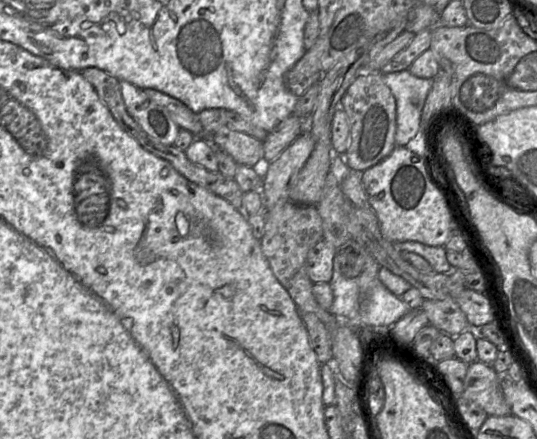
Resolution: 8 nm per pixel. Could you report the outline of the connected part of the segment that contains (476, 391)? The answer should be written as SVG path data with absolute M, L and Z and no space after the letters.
M477 360L468 366L461 396L478 405L488 416L509 415L510 408L500 386L502 376L491 365Z

